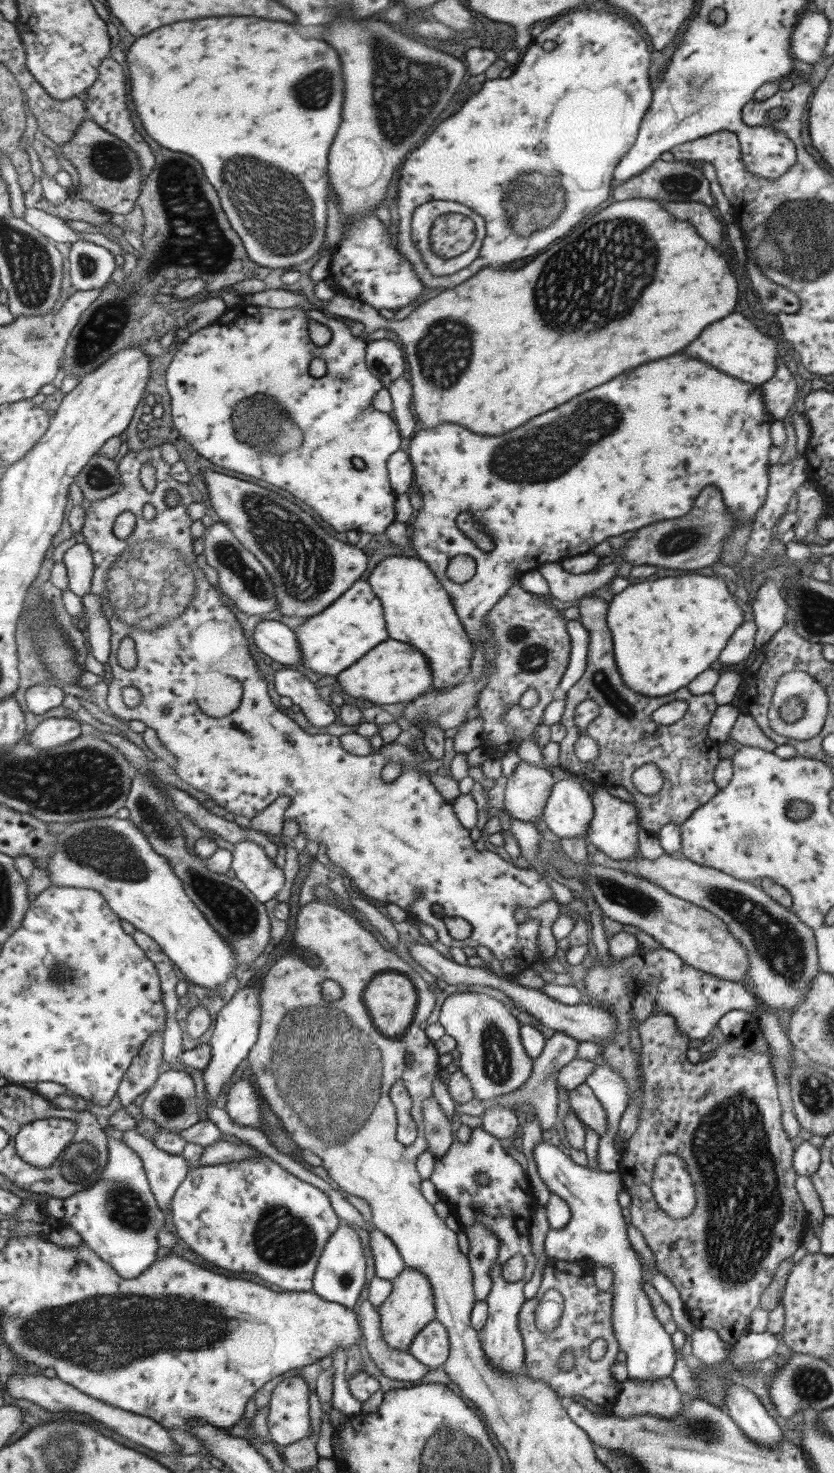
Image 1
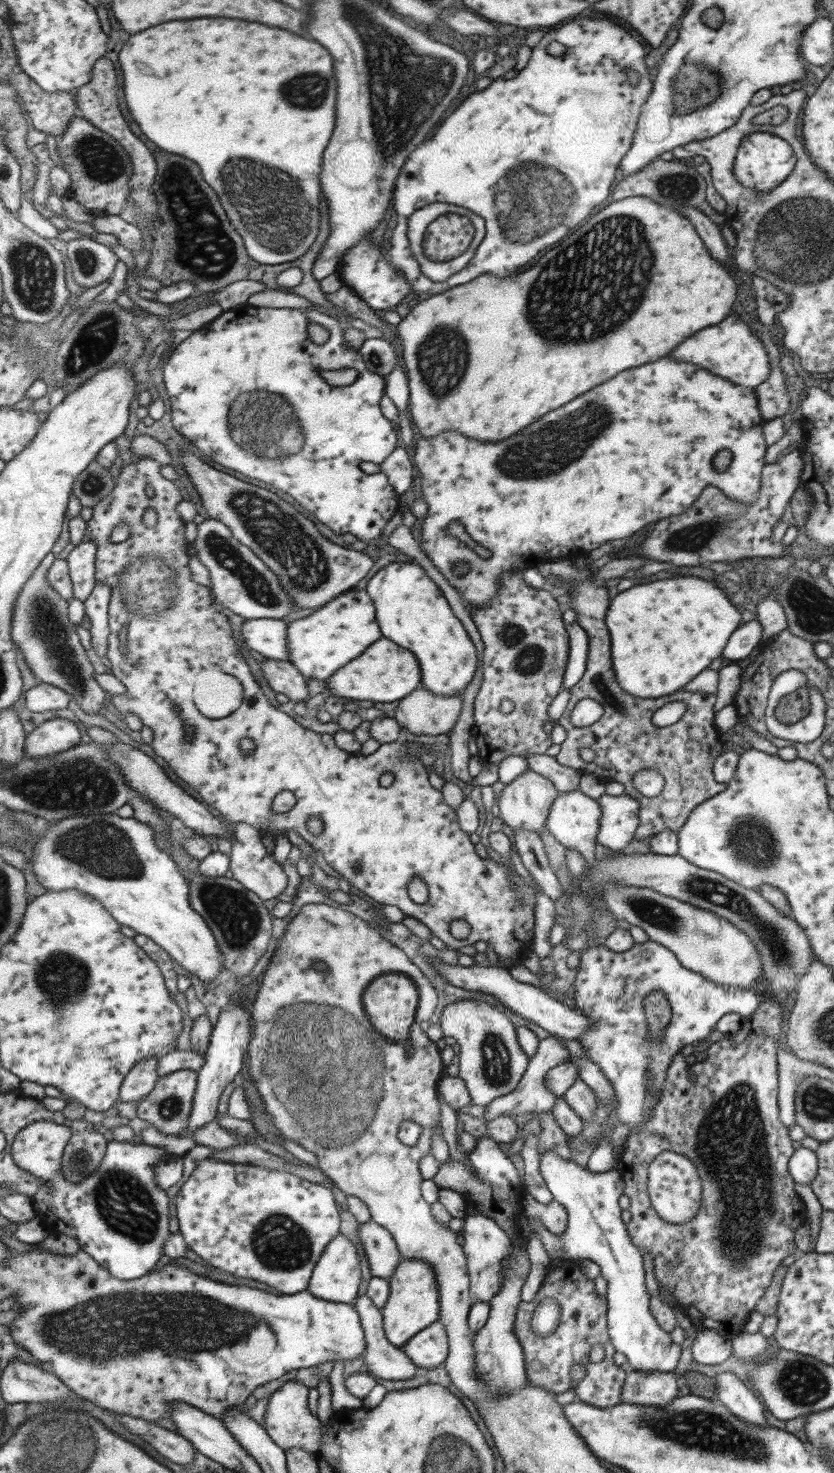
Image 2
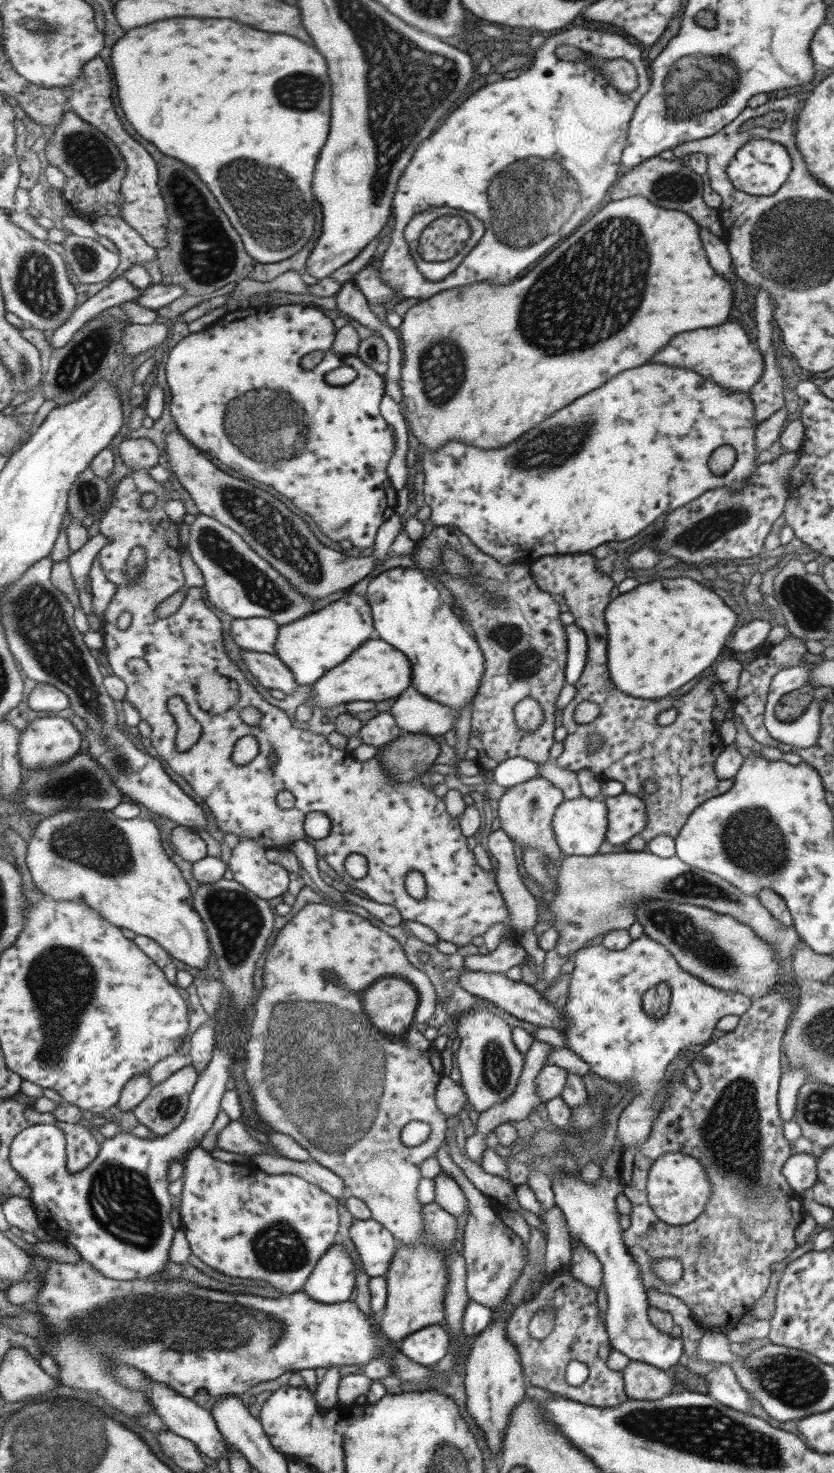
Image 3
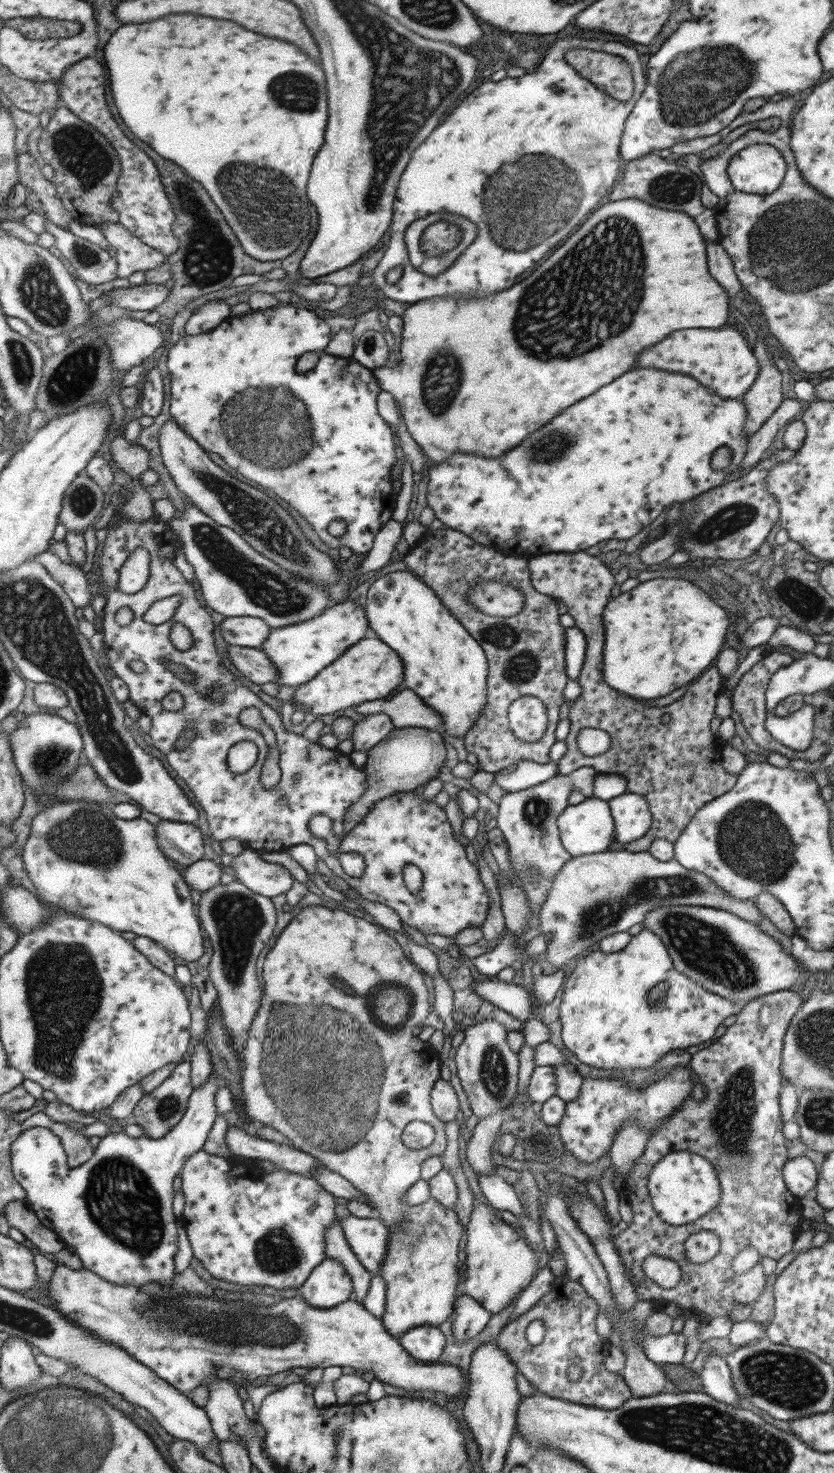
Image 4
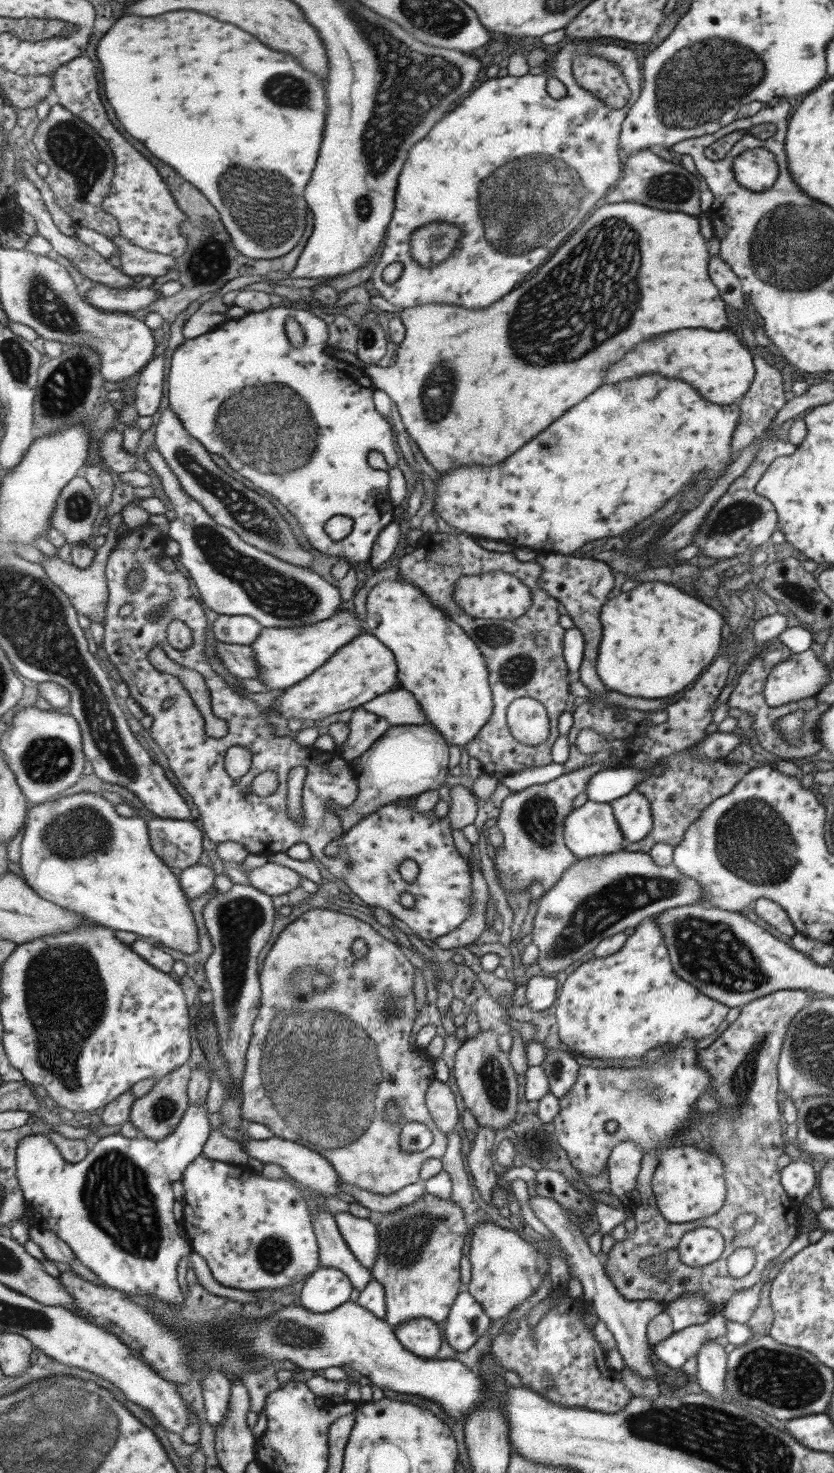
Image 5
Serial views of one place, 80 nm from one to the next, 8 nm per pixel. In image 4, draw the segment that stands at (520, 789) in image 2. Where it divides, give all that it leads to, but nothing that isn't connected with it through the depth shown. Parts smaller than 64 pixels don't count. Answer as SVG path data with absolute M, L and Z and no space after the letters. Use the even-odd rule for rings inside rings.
M580 767L566 775L555 775L553 778L534 784L525 790L505 793L495 807L497 828L503 834L509 853L509 863L513 873L535 869L538 876L553 879L570 855L563 849L559 840L557 821L560 811L567 804L569 792L577 790L585 797L592 796L593 779L596 775L593 767Z

